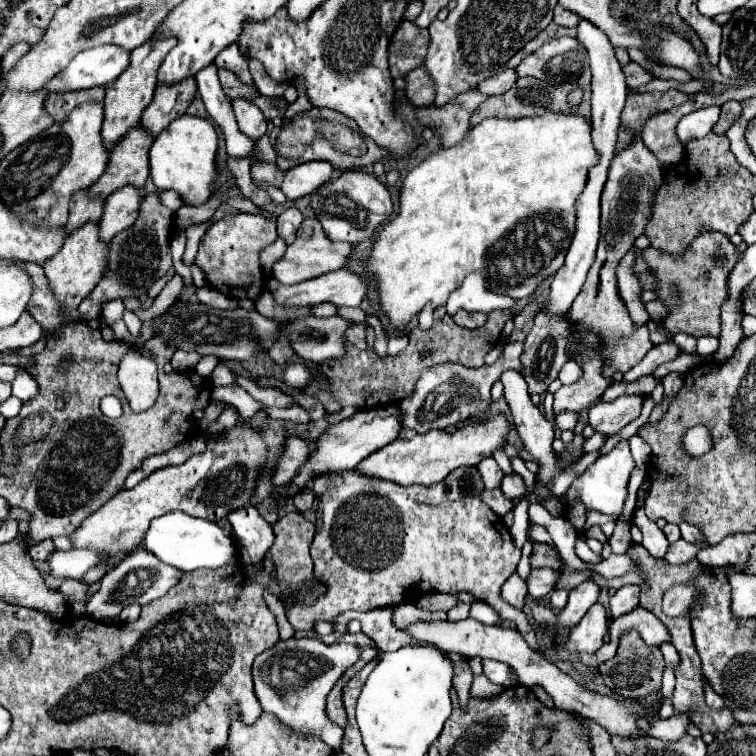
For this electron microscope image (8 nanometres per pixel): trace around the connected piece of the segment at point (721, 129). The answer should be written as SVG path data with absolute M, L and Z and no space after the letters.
M727 101L727 103L721 107L721 117L719 117L719 121L715 123L713 131L715 131L717 135L725 133L739 115L741 115L741 103L739 103L739 101Z

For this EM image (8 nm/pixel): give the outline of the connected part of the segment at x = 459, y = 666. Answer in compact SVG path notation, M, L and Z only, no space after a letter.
M443 651L453 663L455 663L455 677L453 678L453 687L459 696L462 711L466 711L470 700L470 689L473 681L473 673L469 667L468 660L459 654Z

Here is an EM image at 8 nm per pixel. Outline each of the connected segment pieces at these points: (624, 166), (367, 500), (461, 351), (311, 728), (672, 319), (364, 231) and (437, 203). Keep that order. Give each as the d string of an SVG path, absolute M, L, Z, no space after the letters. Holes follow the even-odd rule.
M633 141L611 161L609 177L601 197L601 239L597 247L597 259L587 273L587 281L581 293L577 295L573 307L565 317L573 333L577 335L571 347L571 359L577 363L585 361L585 353L581 353L581 341L585 339L585 333L593 333L599 339L597 353L605 357L607 367L613 367L619 373L627 373L633 365L637 365L645 357L649 349L653 349L647 327L633 323L625 307L625 301L619 295L617 265L625 257L625 253L633 247L633 241L645 231L645 225L651 217L655 191L661 185L661 169L663 165L643 145L643 141Z
M475 467L455 469L449 473L449 477L445 477L445 481L429 487L401 487L393 485L391 481L373 481L369 477L361 477L357 469L349 469L345 473L321 473L313 479L313 491L319 499L319 511L315 523L317 533L311 543L311 557L315 561L315 577L327 585L327 593L321 595L311 607L289 607L287 619L295 631L313 631L317 621L333 621L339 613L351 609L369 611L375 607L413 603L427 593L469 593L475 599L489 603L501 619L515 621L529 647L541 649L535 637L535 629L531 627L525 613L505 603L499 595L503 583L515 573L521 551L515 549L503 519L481 501L483 481Z
M507 311L489 313L487 323L481 329L465 329L453 323L449 315L437 319L431 329L423 331L415 325L409 333L409 345L395 357L379 357L375 349L367 349L367 325L357 323L345 333L347 353L339 359L327 359L321 363L321 375L325 375L329 383L329 391L337 399L341 407L359 407L373 409L387 403L399 403L403 397L413 393L413 385L423 369L441 363L461 363L465 367L481 367L483 357L497 345L501 329L507 321Z
M305 637L305 639L289 639L279 641L275 647L263 651L257 655L253 663L253 681L255 681L255 693L263 707L263 711L273 713L279 717L283 725L293 729L301 737L317 737L325 741L329 747L337 749L343 737L343 729L333 725L325 713L325 697L337 683L337 679L343 675L347 667L359 661L361 657L361 645L357 643L333 643L327 645L317 637ZM273 669L291 669L297 673L297 687L283 687L275 689L269 681L269 675Z
M709 231L709 233L701 233L691 247L685 251L683 259L675 259L671 255L663 255L661 251L649 247L645 251L641 251L641 257L645 259L649 273L655 277L657 281L657 299L667 307L667 317L663 319L663 327L671 333L687 333L693 337L703 337L703 335L713 335L719 337L721 335L721 307L723 303L729 299L729 287L727 287L727 279L729 273L733 271L735 263L743 257L743 251L737 251L737 247L729 241L729 237L725 233L719 231ZM721 245L727 253L727 263L723 267L715 267L713 265L713 251L715 247ZM677 285L681 291L681 301L675 303L671 299L671 287Z
M345 171L339 179L317 189L311 197L311 207L329 239L359 243L371 239L377 227L393 213L393 199L377 177L367 175L365 171Z
M543 113L523 119L485 119L475 125L461 143L433 153L409 171L401 187L399 213L379 233L369 259L369 269L379 279L383 311L391 323L403 327L425 307L427 301L435 307L443 305L449 293L457 289L469 273L481 273L487 277L489 249L527 217L573 217L575 229L575 205L585 189L589 167L597 163L591 129L589 117L577 117L573 113Z

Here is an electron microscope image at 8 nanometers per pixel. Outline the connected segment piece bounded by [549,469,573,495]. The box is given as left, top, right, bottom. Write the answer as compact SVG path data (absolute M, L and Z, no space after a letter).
M567 469L567 473L561 473L561 475L557 477L557 481L551 481L549 485L551 485L551 491L553 491L555 495L563 495L563 493L567 493L571 481L573 481L573 471Z

